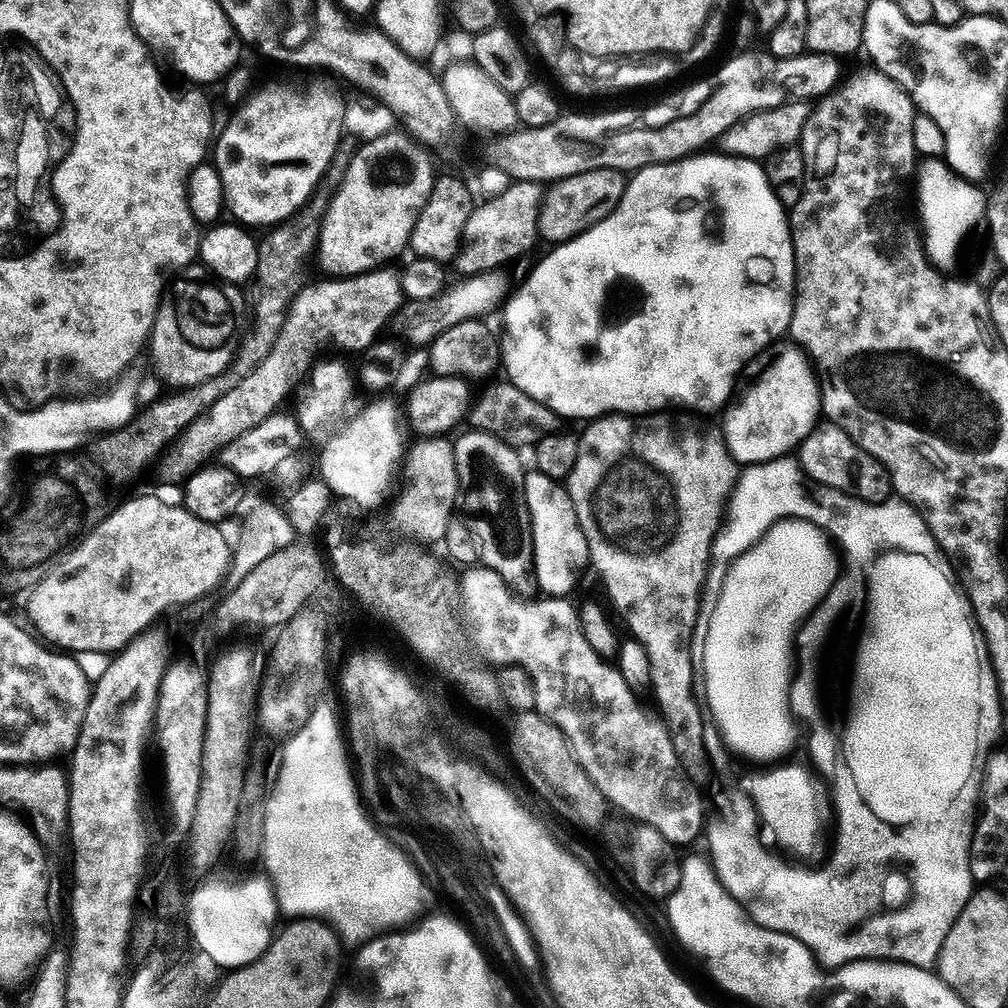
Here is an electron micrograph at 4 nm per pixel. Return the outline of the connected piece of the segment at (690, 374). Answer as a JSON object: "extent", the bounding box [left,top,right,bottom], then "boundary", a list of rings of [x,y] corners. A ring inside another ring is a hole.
{"extent":[502,154,796,422],"boundary":[[[693,154],[669,164],[651,164],[636,169],[625,183],[622,198],[611,214],[572,240],[555,245],[551,249],[553,252],[546,253],[533,266],[524,285],[513,296],[511,293],[507,297],[502,308],[504,328],[508,331],[508,341],[504,344],[507,379],[530,398],[544,403],[558,417],[569,416],[572,420],[588,422],[609,414],[651,414],[671,409],[671,404],[696,414],[723,409],[737,387],[744,366],[787,333],[796,294],[796,259],[789,213],[778,202],[763,167],[757,161],[743,160],[740,156],[720,158],[724,160],[703,160],[702,157]]]}

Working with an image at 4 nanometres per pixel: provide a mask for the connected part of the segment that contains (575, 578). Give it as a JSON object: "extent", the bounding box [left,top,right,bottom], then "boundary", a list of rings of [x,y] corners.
{"extent":[524,470,589,598],"boundary":[[[535,470],[524,473],[526,506],[532,523],[532,571],[534,584],[548,598],[564,598],[580,580],[584,567],[589,567],[588,539],[578,522],[574,502],[567,487],[561,481],[551,480],[546,474]]]}

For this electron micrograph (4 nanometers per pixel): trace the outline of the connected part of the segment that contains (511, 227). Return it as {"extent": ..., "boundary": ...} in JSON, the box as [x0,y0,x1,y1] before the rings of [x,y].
{"extent":[454,180,545,276],"boundary":[[[517,180],[509,183],[508,188],[502,190],[502,194],[489,200],[481,199],[473,207],[466,222],[460,251],[456,253],[454,267],[460,271],[459,275],[479,276],[482,272],[503,269],[503,264],[526,255],[535,244],[538,244],[540,204],[545,193],[545,189],[535,180]]]}

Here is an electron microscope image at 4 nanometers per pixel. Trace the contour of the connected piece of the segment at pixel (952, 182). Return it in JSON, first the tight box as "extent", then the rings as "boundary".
{"extent":[916,158,986,270],"boundary":[[[924,158],[919,161],[918,164],[918,177],[916,183],[918,182],[918,192],[920,194],[920,216],[918,212],[918,220],[919,223],[922,225],[922,236],[924,241],[924,251],[928,253],[928,259],[932,261],[933,264],[936,265],[937,268],[941,270],[948,270],[952,263],[956,260],[956,255],[960,252],[960,243],[964,240],[964,235],[967,234],[971,228],[976,228],[985,223],[986,220],[986,196],[983,196],[982,193],[979,192],[979,187],[976,187],[973,183],[965,180],[964,177],[959,176],[957,172],[953,172],[951,168],[948,167],[947,163],[943,159],[940,158]]]}

